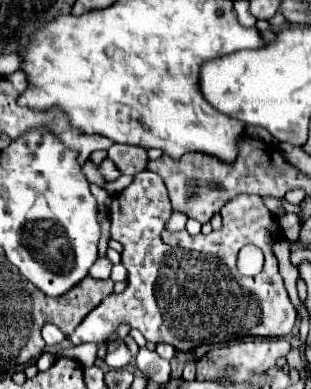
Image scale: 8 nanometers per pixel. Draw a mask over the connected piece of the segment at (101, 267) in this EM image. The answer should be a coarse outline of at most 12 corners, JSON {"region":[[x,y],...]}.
{"region":[[99,258],[89,270],[91,278],[105,280],[113,264],[109,258]]}

